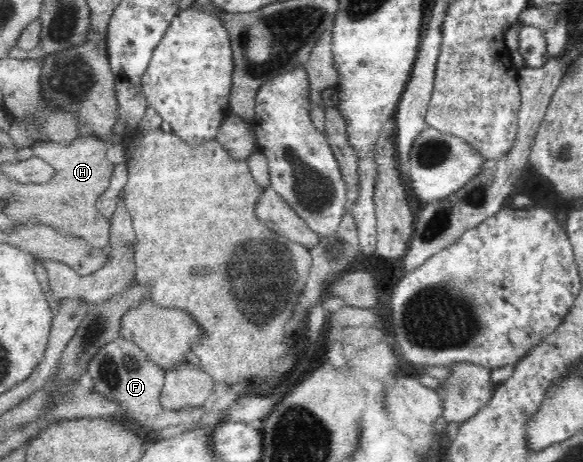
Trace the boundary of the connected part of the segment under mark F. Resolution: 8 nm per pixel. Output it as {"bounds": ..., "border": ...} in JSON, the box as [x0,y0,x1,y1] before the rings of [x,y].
{"bounds":[88,336,171,430],"border":[[[121,336],[104,344],[96,353],[95,358],[89,362],[88,375],[94,388],[111,401],[123,405],[123,412],[127,418],[135,420],[146,430],[163,430],[171,427],[171,420],[163,418],[165,409],[159,402],[165,384],[164,371],[149,359],[133,341]]]}

